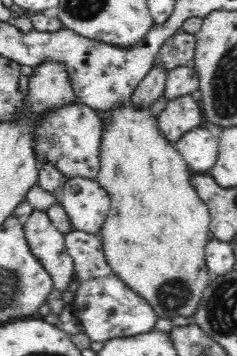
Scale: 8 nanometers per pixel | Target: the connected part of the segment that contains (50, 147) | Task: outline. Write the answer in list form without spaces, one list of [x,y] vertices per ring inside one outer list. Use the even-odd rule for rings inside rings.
[[[71,103],[46,112],[34,128],[35,152],[39,162],[52,162],[67,179],[95,179],[99,172],[102,120],[90,106]]]

